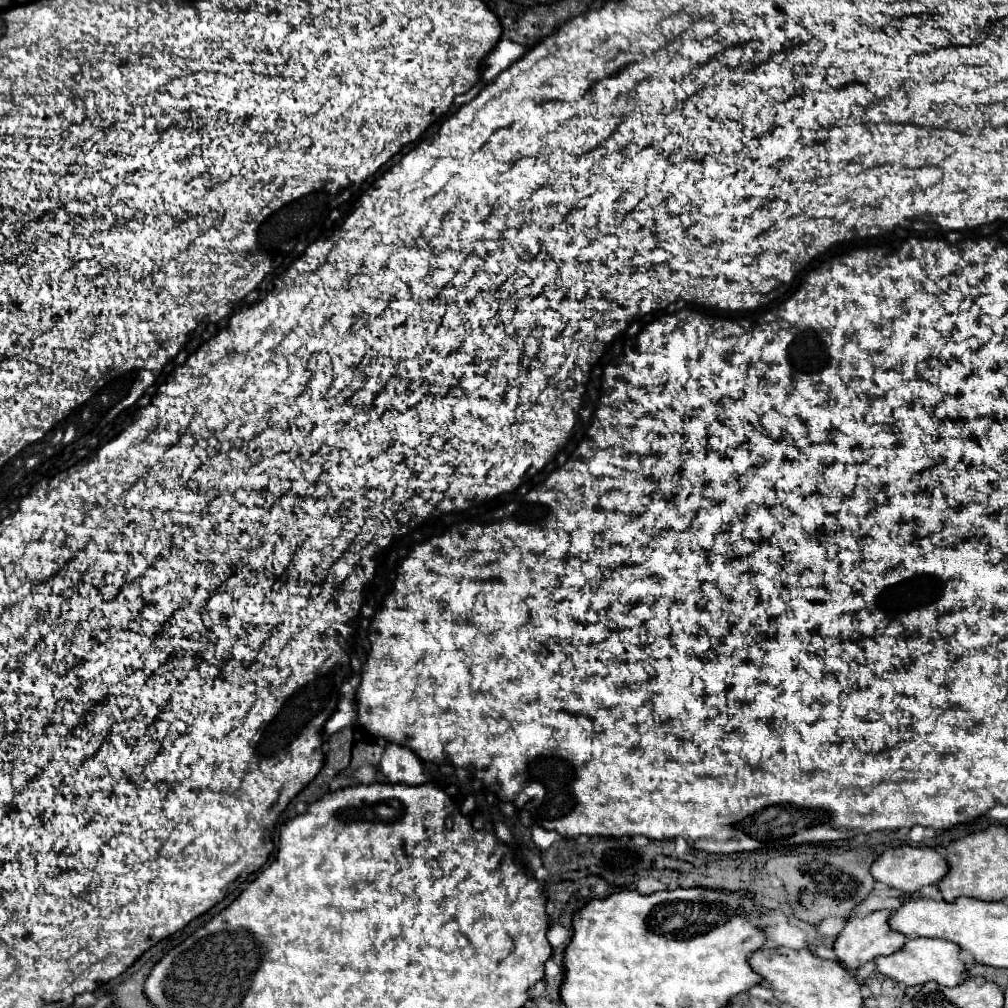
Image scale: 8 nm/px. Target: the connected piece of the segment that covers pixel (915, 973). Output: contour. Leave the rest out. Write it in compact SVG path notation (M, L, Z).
M908 939L904 947L898 949L896 953L874 959L874 965L882 975L906 987L922 985L926 981L936 981L946 987L956 987L966 975L966 963L960 959L960 947L944 939Z

